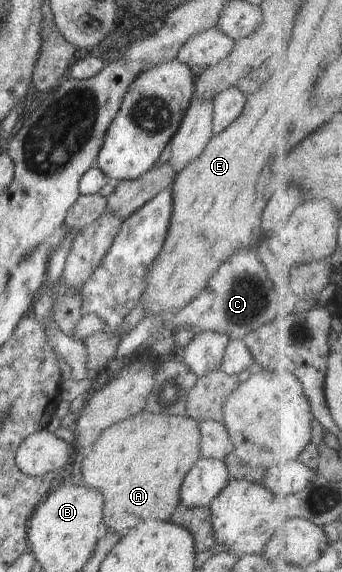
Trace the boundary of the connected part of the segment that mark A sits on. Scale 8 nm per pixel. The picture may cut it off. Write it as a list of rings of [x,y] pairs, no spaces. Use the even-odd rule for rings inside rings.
[[[142,412],[108,426],[92,446],[92,454],[84,458],[81,466],[85,486],[98,490],[104,498],[103,528],[124,535],[125,532],[147,520],[169,521],[180,506],[180,486],[184,477],[201,457],[201,434],[197,421],[180,415]]]

